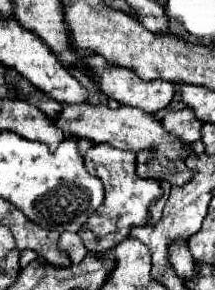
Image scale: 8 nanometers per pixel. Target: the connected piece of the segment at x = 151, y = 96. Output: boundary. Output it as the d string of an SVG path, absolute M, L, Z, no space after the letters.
M90 53L84 57L84 61L88 73L96 79L100 91L108 99L116 99L120 105L130 105L146 113L156 113L164 109L174 95L172 83L160 83L160 81L144 83L142 79L138 79L136 73L124 67L108 65L106 59L102 59L102 55Z

